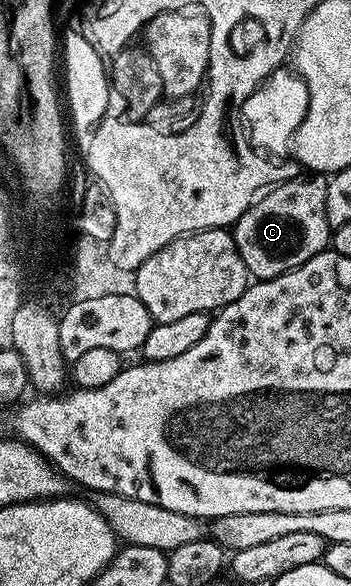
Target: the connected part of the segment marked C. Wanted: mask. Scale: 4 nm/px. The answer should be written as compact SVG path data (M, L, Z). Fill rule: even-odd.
M321 175L293 177L273 190L262 192L231 226L235 247L247 263L250 278L269 281L283 275L330 248L331 230L327 223L327 180Z

